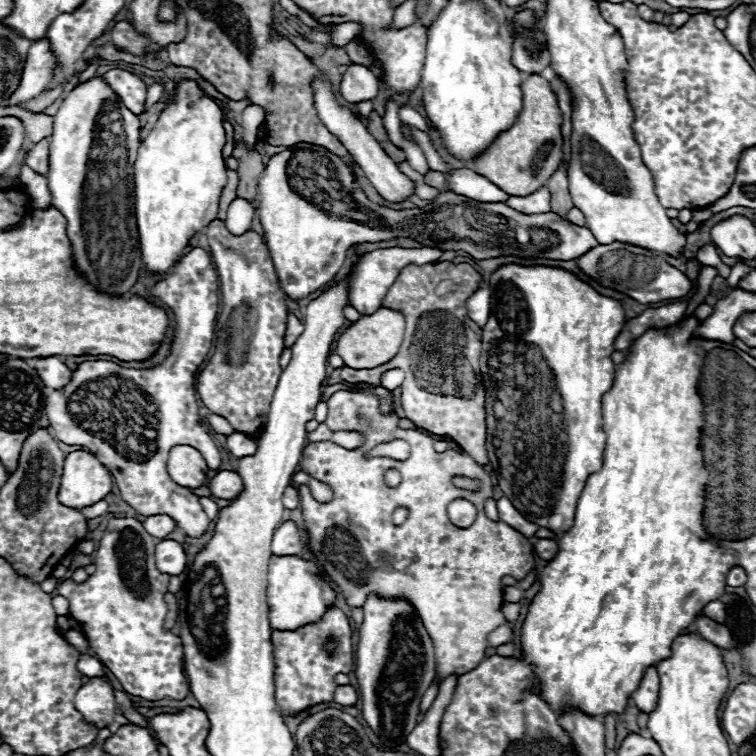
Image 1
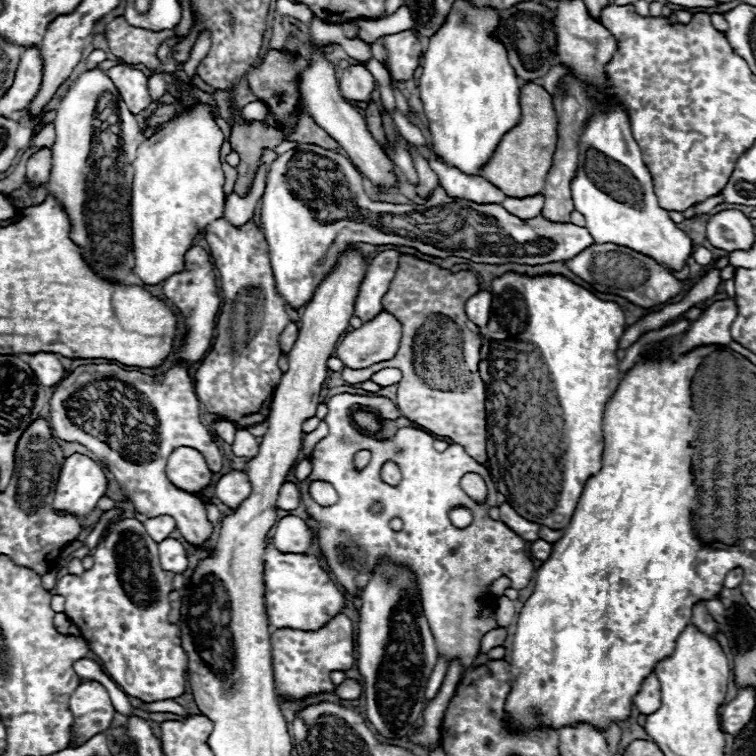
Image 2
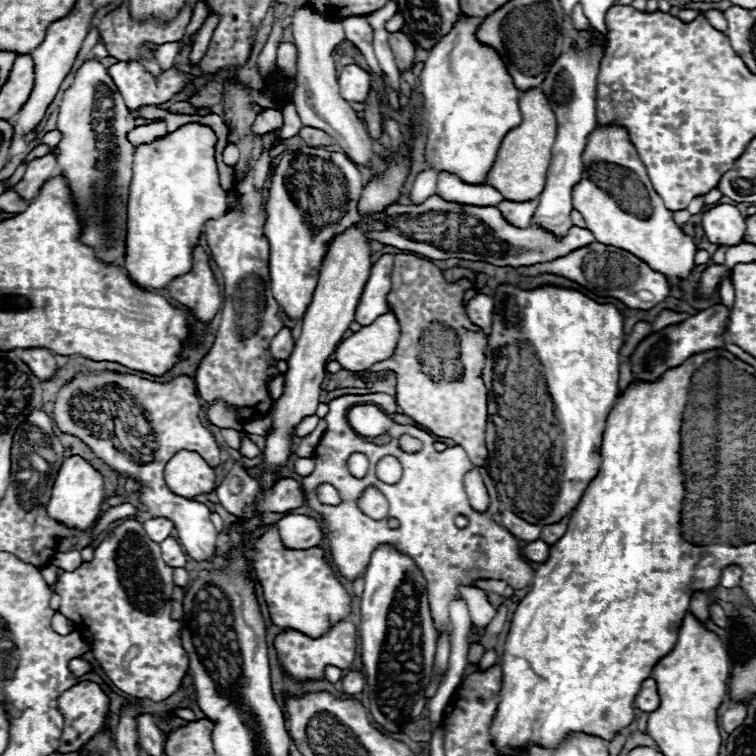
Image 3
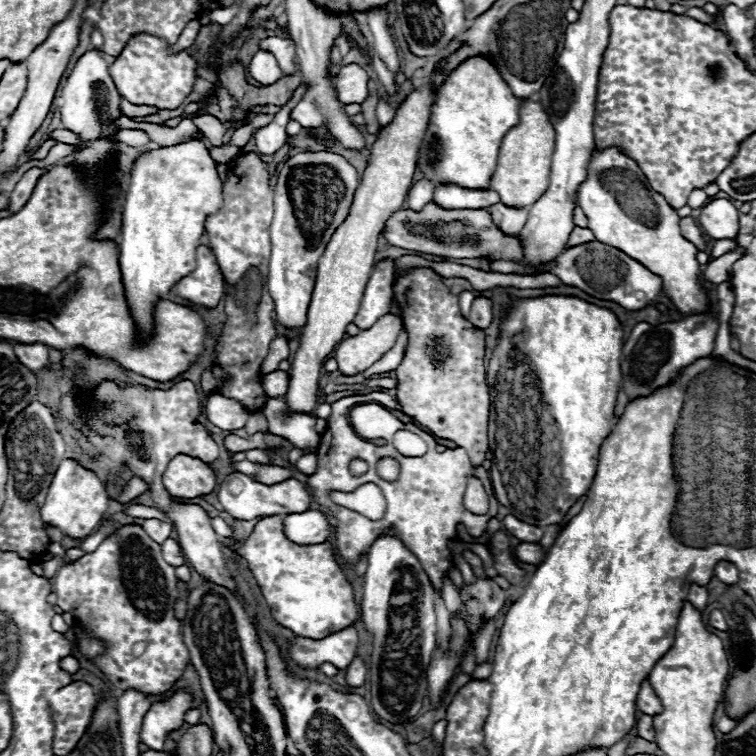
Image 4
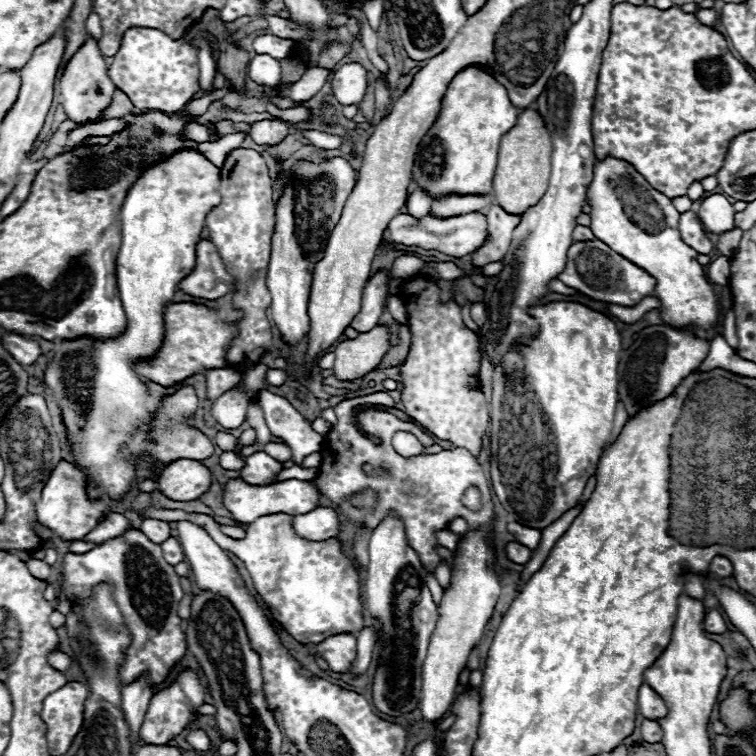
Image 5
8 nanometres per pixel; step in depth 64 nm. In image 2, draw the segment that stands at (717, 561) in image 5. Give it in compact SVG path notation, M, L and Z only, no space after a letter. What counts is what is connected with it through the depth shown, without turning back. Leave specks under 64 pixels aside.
M732 568L732 570L726 574L726 578L724 578L724 588L736 588L736 586L740 586L742 576L744 576L742 568Z

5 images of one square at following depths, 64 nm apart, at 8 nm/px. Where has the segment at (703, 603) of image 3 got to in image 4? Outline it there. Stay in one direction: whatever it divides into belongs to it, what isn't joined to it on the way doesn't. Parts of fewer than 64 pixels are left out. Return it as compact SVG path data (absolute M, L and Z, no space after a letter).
M690 584L688 588L688 600L702 612L708 604L708 592L704 586L698 586L698 584Z

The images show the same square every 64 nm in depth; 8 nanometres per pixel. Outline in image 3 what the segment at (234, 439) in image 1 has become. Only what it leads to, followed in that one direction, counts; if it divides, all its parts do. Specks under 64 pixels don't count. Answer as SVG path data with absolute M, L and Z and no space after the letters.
M242 434L242 448L238 450L242 456L246 456L246 458L256 458L256 456L260 456L260 448L254 444L254 442L250 442L244 434Z

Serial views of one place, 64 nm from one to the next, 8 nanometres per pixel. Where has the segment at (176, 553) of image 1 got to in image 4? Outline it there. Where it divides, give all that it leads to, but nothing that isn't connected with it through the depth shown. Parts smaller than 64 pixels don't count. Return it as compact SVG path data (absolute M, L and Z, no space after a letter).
M168 538L162 542L162 554L164 554L164 560L172 566L182 566L186 560L184 560L184 554L182 554L182 548L176 540Z

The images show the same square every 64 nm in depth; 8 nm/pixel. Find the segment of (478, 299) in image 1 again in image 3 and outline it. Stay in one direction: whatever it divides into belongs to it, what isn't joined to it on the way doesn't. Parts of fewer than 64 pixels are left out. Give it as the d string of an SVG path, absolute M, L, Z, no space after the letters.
M476 294L466 308L470 322L480 328L488 328L492 324L492 312L494 312L494 300L486 294Z

